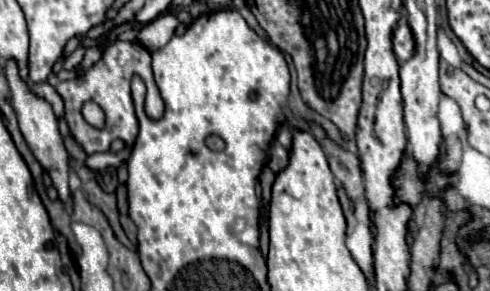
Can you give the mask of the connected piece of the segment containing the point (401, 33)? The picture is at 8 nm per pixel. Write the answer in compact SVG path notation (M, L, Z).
M404 22L394 32L394 52L400 62L406 62L416 54L416 42L412 42L412 28Z

